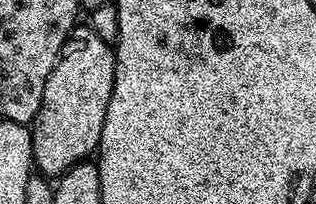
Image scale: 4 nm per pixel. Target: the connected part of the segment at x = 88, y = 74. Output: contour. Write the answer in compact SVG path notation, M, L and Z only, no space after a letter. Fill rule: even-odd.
M94 33L74 34L65 43L51 77L47 77L39 113L31 124L33 162L42 176L59 177L76 163L86 162L100 148L116 64L114 48Z

